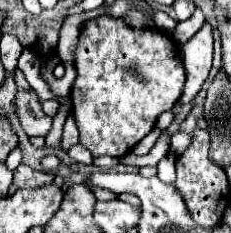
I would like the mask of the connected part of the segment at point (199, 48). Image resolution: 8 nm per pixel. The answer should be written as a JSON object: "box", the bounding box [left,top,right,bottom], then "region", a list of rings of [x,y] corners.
{"box":[178,22,214,104],"region":[[[208,22],[186,44],[180,46],[182,62],[188,74],[184,92],[178,100],[180,104],[188,104],[206,82],[208,72],[212,68],[212,46],[214,38],[212,38],[212,26]]]}

